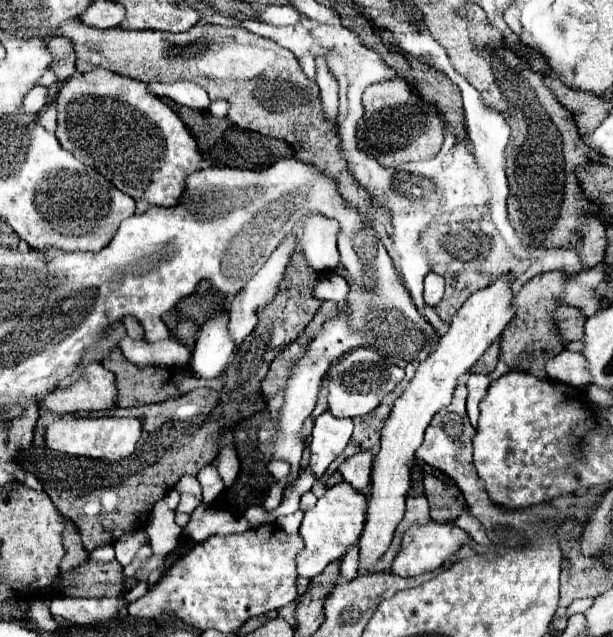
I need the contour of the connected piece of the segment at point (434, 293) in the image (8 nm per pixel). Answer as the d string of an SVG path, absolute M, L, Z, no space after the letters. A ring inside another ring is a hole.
M433 271L427 273L427 277L425 277L425 303L427 305L435 307L441 301L443 285L445 285L445 279L441 275L437 275Z

